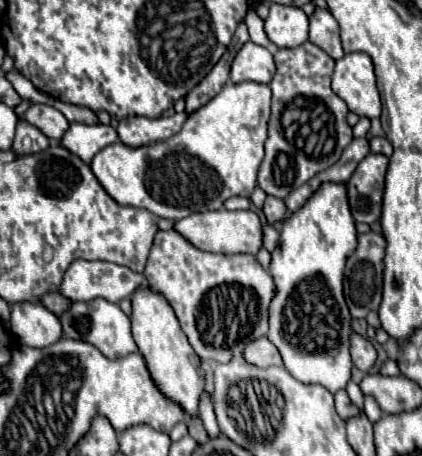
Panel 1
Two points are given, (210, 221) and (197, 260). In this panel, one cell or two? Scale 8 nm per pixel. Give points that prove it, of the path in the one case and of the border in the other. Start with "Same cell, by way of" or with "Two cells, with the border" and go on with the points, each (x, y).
Two cells, with the border (174, 228), (174, 231), (180, 233), (186, 241), (189, 241), (194, 247), (202, 251), (223, 254), (241, 253), (256, 256)

